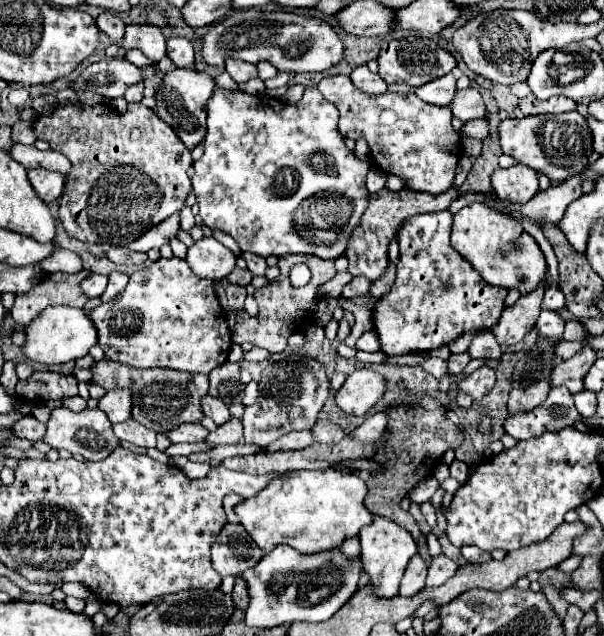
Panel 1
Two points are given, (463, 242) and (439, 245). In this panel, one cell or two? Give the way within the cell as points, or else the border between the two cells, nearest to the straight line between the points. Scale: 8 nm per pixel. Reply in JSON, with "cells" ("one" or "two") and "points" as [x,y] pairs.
{"cells":"two","points":[[452,224],[452,228],[450,230],[450,242],[452,248],[455,248],[456,252],[459,252],[460,256],[463,256],[464,260],[468,261]]}

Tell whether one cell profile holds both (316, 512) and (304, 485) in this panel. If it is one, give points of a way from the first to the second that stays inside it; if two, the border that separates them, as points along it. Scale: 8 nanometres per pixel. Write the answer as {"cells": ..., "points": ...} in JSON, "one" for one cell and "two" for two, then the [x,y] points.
{"cells":"one","points":[[309,502]]}

